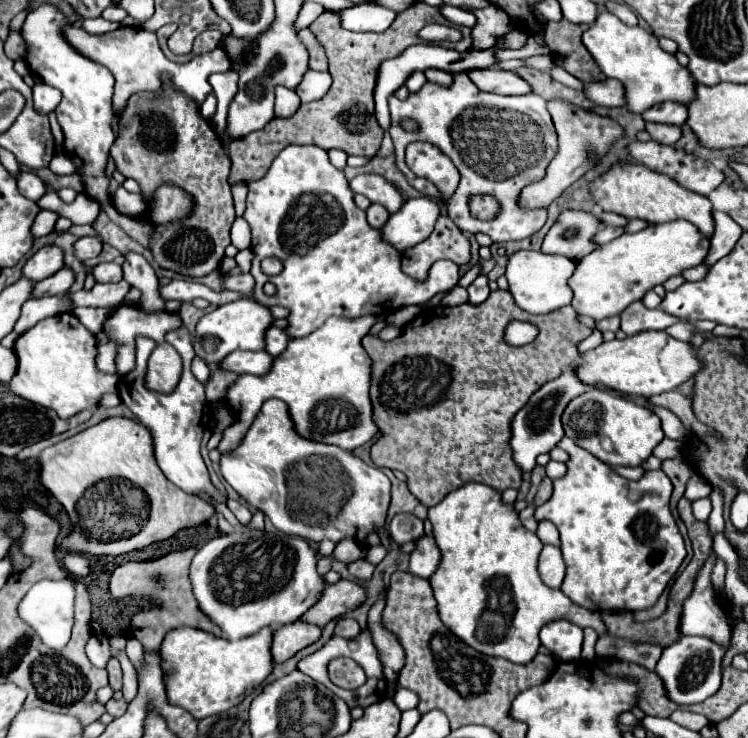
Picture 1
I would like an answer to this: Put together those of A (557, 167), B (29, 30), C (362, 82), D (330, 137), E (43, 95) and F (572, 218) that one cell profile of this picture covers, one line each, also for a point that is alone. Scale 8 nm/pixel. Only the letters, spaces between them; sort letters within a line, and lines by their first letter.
A
B
C D
E
F

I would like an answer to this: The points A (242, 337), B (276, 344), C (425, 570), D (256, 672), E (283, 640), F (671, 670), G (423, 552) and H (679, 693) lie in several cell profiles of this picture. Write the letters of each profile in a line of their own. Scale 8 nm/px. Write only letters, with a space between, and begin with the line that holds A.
A
B
C G
D
E
F H

